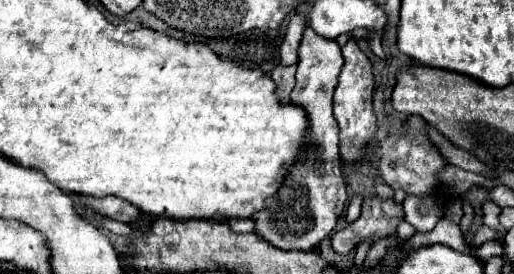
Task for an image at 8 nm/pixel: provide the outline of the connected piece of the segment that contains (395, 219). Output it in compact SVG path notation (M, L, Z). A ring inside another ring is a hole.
M368 196L362 204L362 214L356 222L348 224L342 232L334 232L332 246L338 254L348 254L362 240L380 240L396 234L398 224L404 220L402 204L396 204L394 198Z

